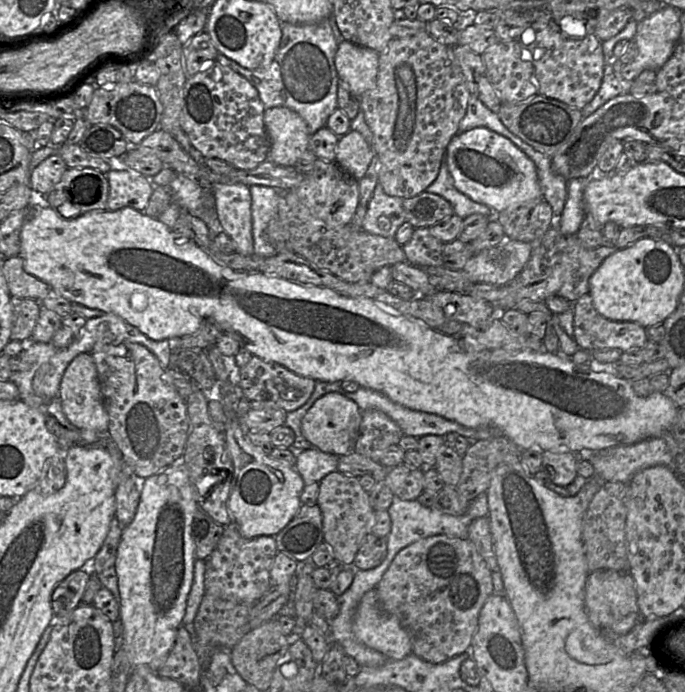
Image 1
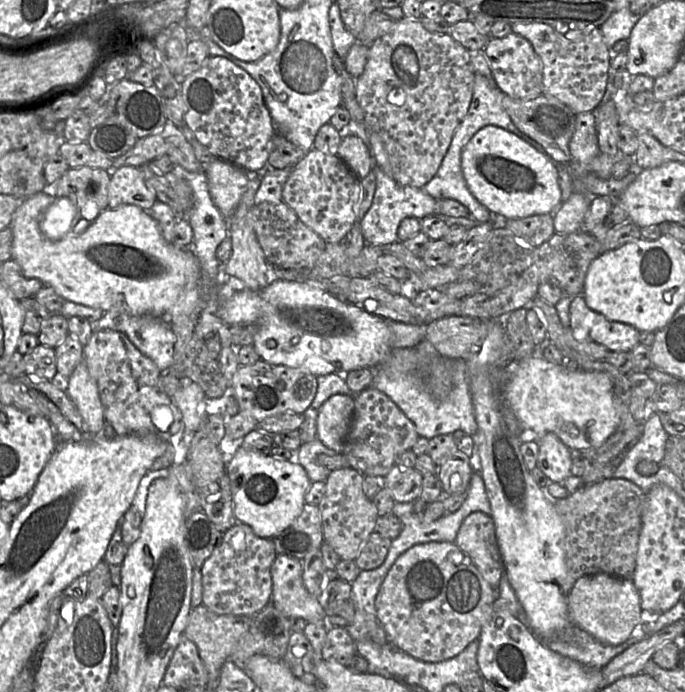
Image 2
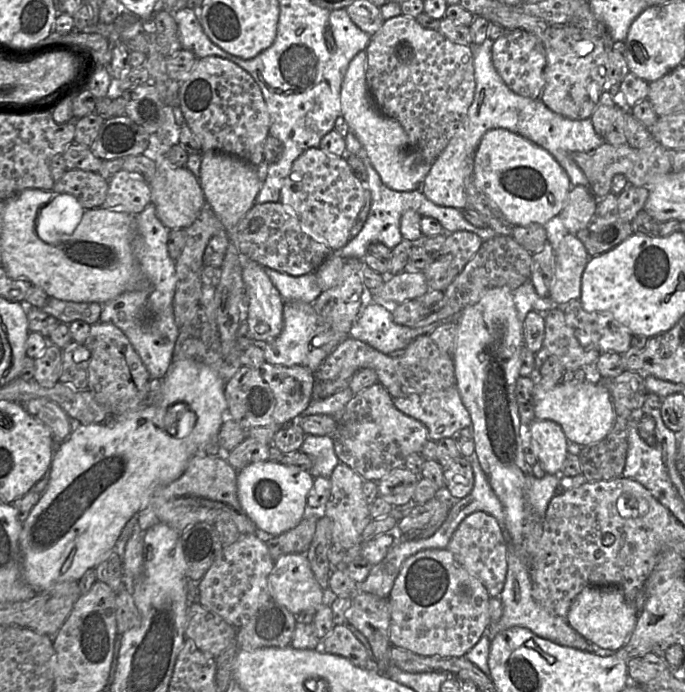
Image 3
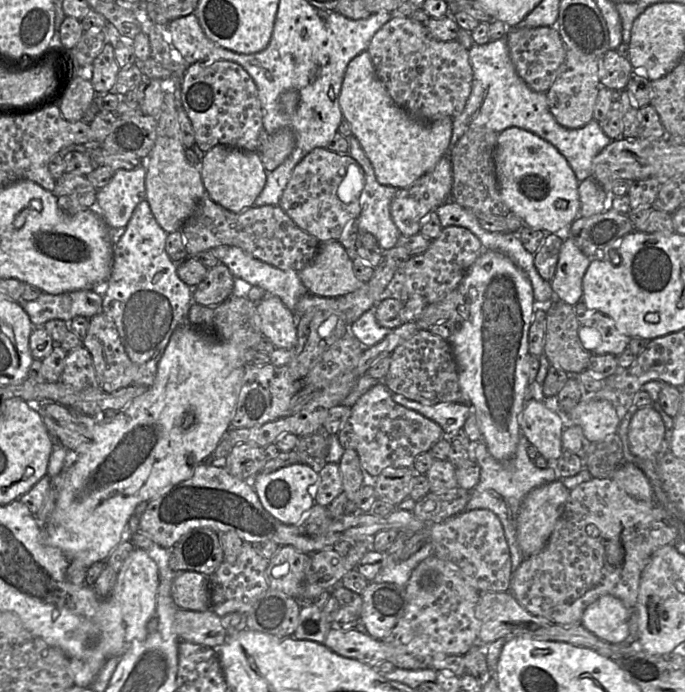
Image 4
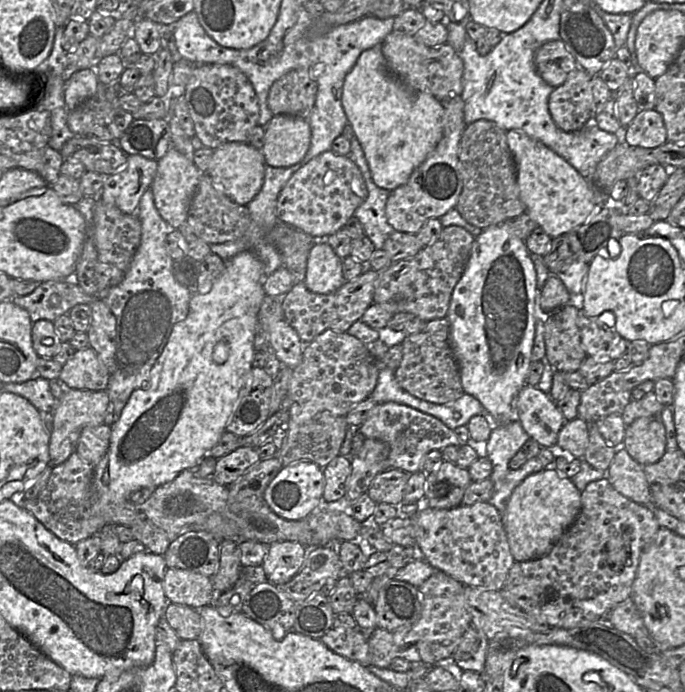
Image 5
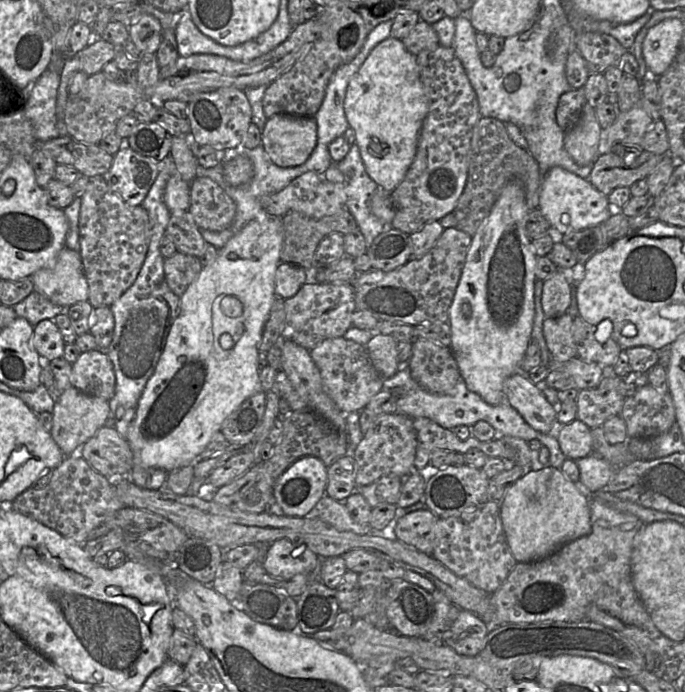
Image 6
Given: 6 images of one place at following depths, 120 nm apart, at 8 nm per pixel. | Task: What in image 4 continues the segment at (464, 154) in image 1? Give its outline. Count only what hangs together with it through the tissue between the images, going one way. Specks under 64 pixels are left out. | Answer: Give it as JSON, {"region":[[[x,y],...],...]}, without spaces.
{"region":[[[507,128],[498,134],[494,163],[502,200],[526,227],[555,233],[579,217],[580,182],[565,157],[546,140],[521,128]]]}

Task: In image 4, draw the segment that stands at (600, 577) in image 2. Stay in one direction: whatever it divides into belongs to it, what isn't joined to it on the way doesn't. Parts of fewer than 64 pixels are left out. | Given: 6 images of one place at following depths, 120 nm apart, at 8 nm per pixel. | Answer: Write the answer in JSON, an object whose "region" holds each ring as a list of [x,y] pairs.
{"region":[[[603,595],[584,610],[581,625],[603,641],[621,643],[630,639],[630,613],[619,598]]]}

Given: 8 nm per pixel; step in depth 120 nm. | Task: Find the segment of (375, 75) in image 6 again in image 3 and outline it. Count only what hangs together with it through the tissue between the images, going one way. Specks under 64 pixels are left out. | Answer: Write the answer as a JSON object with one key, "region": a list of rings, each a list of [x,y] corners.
{"region":[[[366,50],[350,61],[340,92],[342,116],[361,143],[381,181],[395,191],[419,189],[432,164],[419,158],[408,145],[408,137],[401,124],[382,114],[374,104],[366,83]]]}

